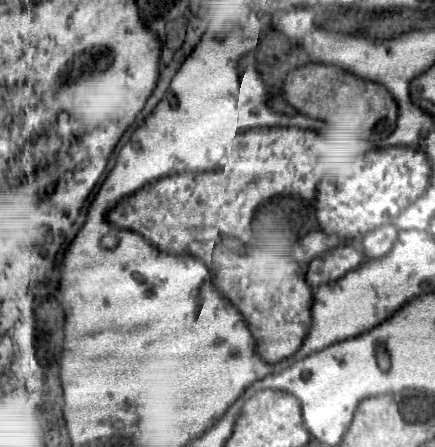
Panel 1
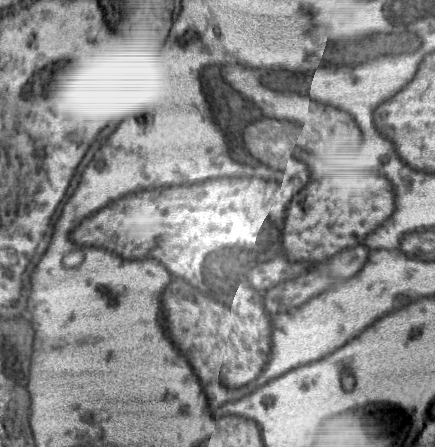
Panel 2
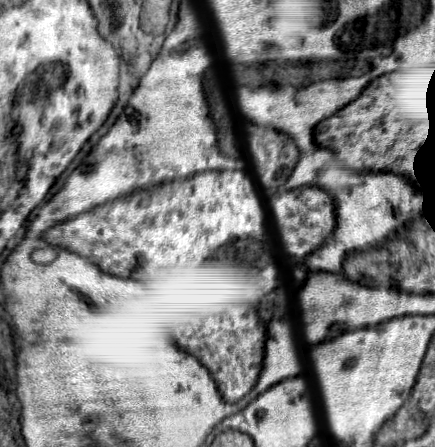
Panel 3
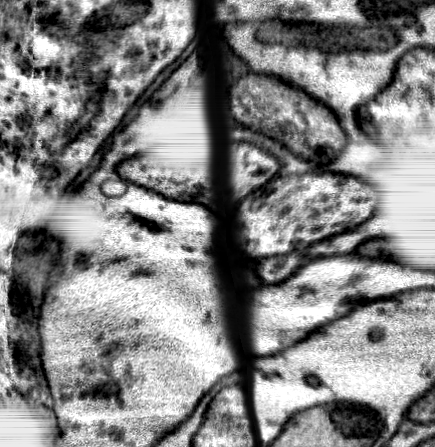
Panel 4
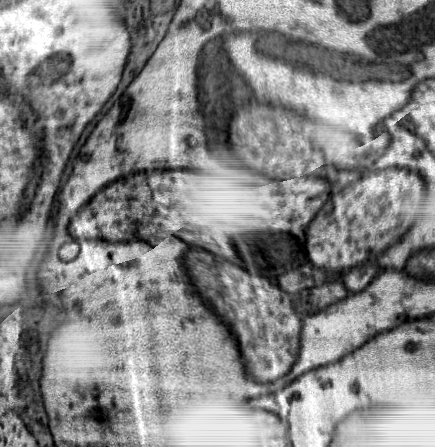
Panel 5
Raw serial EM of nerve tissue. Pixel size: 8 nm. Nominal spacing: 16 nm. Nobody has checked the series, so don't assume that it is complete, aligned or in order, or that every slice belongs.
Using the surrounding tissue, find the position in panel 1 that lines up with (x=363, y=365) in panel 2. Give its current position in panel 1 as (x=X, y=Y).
(x=397, y=348)

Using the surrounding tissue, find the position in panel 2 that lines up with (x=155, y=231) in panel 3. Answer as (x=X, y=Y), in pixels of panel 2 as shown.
(x=168, y=218)

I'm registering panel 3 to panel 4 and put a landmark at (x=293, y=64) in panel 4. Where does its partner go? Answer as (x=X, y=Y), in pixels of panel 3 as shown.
(x=261, y=102)

